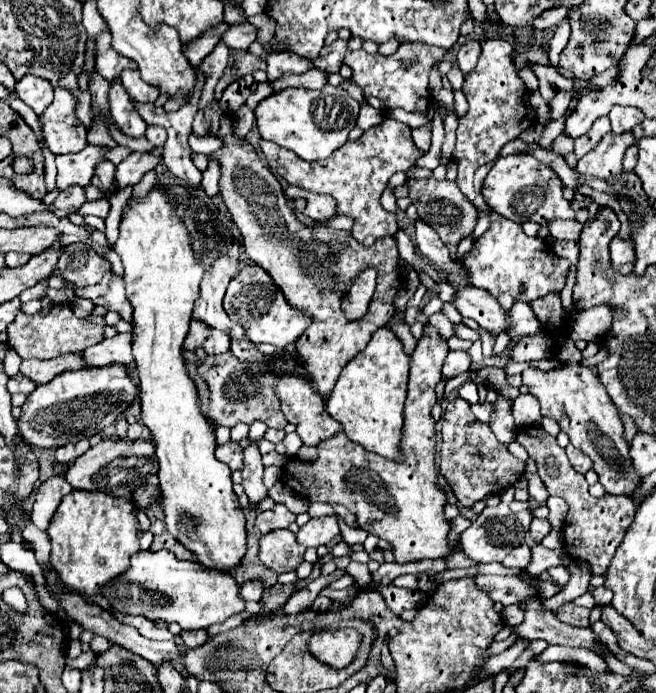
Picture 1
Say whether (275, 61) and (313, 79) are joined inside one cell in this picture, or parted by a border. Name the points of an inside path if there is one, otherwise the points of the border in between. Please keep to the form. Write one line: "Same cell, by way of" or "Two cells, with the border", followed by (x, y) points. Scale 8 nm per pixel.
Two cells, with the border (272, 84), (277, 79), (280, 79), (284, 74), (287, 73), (306, 73), (310, 69), (311, 65)

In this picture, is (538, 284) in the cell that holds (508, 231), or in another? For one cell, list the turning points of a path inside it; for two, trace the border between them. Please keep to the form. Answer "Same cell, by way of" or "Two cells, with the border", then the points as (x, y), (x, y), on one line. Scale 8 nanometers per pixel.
Same cell, by way of (511, 263)

